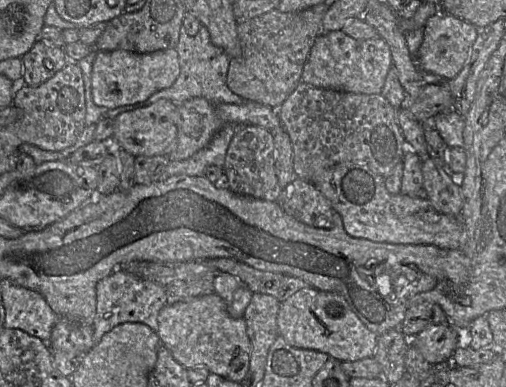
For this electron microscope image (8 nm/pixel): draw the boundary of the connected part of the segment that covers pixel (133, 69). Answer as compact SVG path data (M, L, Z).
M175 48L148 54L125 50L97 51L91 73L91 94L94 104L107 109L147 100L152 94L173 85L180 72Z

